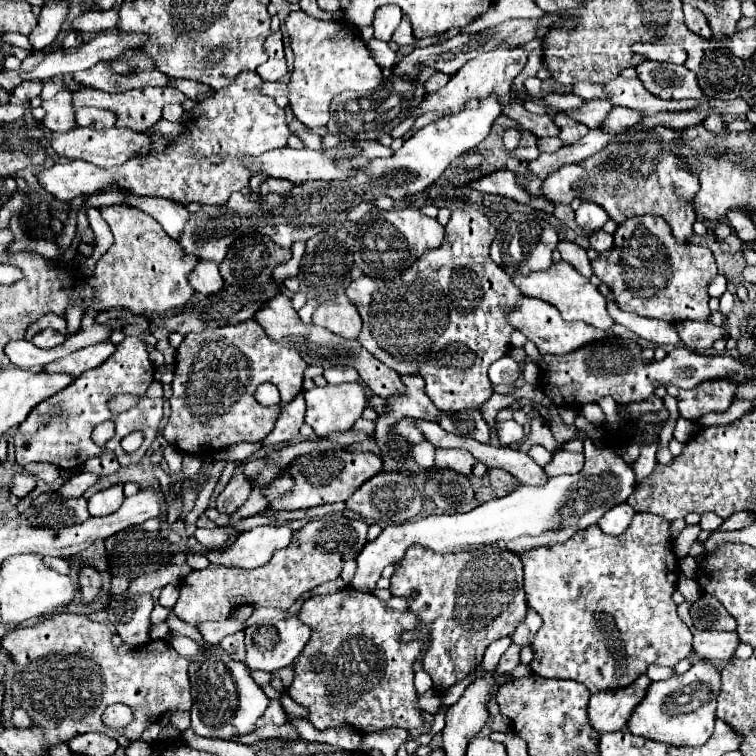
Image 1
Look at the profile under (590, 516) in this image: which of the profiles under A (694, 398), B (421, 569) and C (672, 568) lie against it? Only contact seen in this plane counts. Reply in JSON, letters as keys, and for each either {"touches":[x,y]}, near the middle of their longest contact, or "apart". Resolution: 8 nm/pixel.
{"A":"apart","B":{"touches":[455,551]},"C":{"touches":[558,542]}}

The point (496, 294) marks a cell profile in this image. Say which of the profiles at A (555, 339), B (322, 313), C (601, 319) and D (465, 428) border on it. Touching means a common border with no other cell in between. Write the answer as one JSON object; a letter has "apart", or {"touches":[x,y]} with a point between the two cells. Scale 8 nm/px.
{"A":{"touches":[512,312]},"B":{"touches":[358,312]},"C":{"touches":[517,287]},"D":{"touches":[467,409]}}

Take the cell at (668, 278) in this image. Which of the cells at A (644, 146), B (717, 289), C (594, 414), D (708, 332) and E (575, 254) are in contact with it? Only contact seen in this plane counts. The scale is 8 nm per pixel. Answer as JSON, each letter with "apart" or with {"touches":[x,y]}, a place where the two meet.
{"A":{"touches":[662,219]},"B":{"touches":[709,283]},"C":"apart","D":{"touches":[691,320]},"E":{"touches":[591,268]}}

